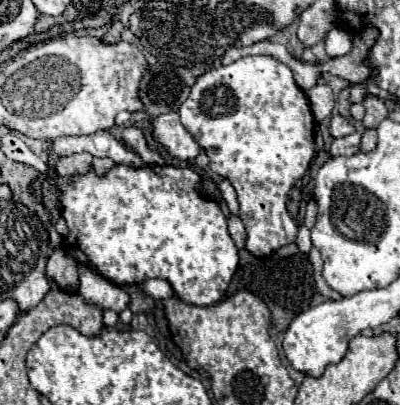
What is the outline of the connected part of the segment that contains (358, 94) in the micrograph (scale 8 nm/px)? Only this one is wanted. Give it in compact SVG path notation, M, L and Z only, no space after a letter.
M368 77L364 83L360 83L360 85L354 85L352 89L350 89L350 103L358 103L358 101L362 101L364 99L364 95L366 95L366 85L370 85L372 83L372 77Z

